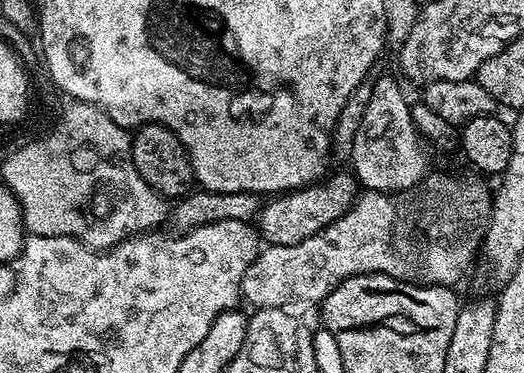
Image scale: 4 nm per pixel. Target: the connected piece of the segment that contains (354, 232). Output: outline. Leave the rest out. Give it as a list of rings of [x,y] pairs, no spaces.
[[[431,172],[426,180],[420,184],[412,186],[411,189],[405,189],[402,193],[371,193],[363,192],[355,201],[354,206],[344,215],[340,215],[338,219],[332,223],[328,223],[328,227],[324,227],[320,231],[316,231],[316,235],[308,235],[304,239],[304,243],[292,243],[291,245],[266,245],[259,252],[257,259],[252,263],[252,267],[248,267],[248,271],[244,271],[244,279],[242,280],[242,295],[245,304],[254,305],[255,310],[260,309],[281,309],[283,307],[293,306],[293,301],[314,301],[320,303],[331,291],[337,287],[342,281],[347,281],[353,277],[359,277],[365,273],[383,273],[397,281],[406,281],[409,285],[449,285],[457,286],[457,281],[466,273],[466,268],[470,265],[470,260],[474,257],[474,252],[480,249],[480,234],[483,232],[484,226],[487,224],[492,208],[491,190],[486,190],[486,185],[481,176],[474,177],[449,177],[446,173]]]

